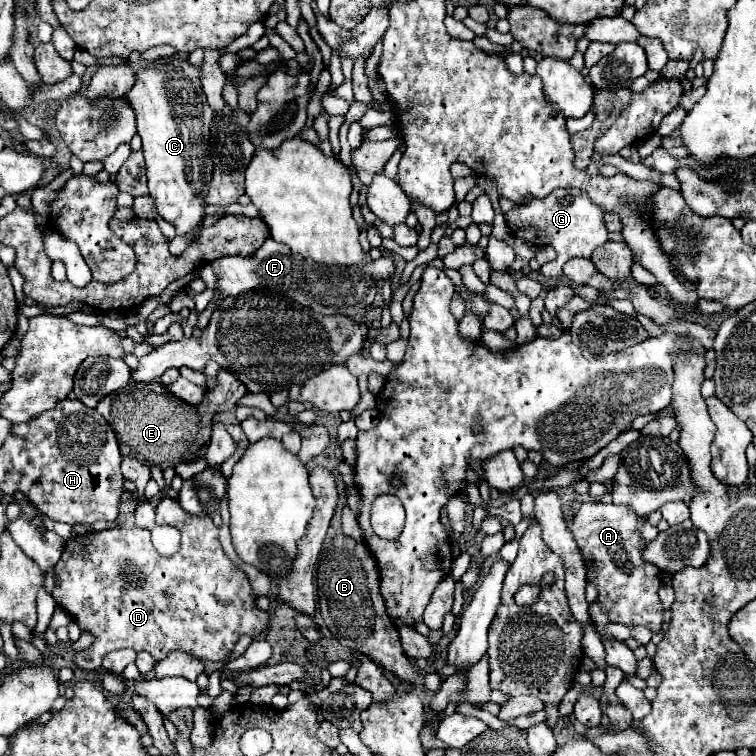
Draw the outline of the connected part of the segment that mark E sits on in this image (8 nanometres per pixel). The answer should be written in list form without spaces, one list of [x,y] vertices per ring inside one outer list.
[[[220,369],[216,381],[218,381],[216,387],[206,393],[202,405],[198,407],[178,401],[158,383],[136,385],[136,381],[130,381],[124,391],[104,397],[98,403],[96,411],[100,411],[100,415],[114,429],[122,455],[134,455],[144,465],[158,465],[162,469],[168,469],[176,467],[178,463],[186,463],[194,451],[198,451],[208,443],[200,439],[200,427],[204,417],[212,415],[216,407],[236,405],[238,399],[246,395],[244,383],[234,373]]]

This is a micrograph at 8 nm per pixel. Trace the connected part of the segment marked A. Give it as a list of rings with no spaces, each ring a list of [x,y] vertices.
[[[582,503],[572,519],[570,531],[584,555],[588,565],[588,583],[598,589],[598,601],[608,609],[608,619],[612,623],[622,623],[626,627],[644,625],[652,633],[662,627],[662,601],[658,597],[660,569],[656,565],[642,561],[644,539],[640,527],[644,517],[632,513],[626,505],[600,505]]]

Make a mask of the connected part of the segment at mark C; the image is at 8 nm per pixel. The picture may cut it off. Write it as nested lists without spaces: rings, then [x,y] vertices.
[[[172,59],[170,65],[168,65],[168,63],[160,63],[156,69],[152,67],[152,69],[140,71],[140,73],[136,75],[134,87],[128,91],[126,97],[128,97],[128,101],[130,101],[130,105],[132,105],[134,113],[136,113],[138,133],[140,133],[140,137],[142,137],[142,151],[144,151],[144,157],[146,157],[148,189],[150,189],[150,195],[152,195],[152,199],[154,199],[154,203],[156,203],[156,209],[158,209],[158,213],[160,213],[162,219],[166,219],[168,223],[172,223],[172,225],[176,227],[176,235],[186,235],[186,233],[190,233],[190,235],[192,235],[192,241],[196,241],[196,237],[200,237],[200,225],[202,225],[202,221],[204,221],[204,217],[206,217],[206,213],[204,213],[204,207],[206,207],[204,197],[206,197],[206,193],[208,193],[210,179],[212,179],[212,157],[210,157],[210,141],[208,141],[208,139],[210,139],[210,123],[212,123],[212,117],[214,117],[214,111],[212,111],[210,105],[204,101],[202,85],[200,85],[200,79],[198,79],[198,67],[192,67],[192,65],[188,65],[186,61],[184,61],[184,65],[176,65],[174,61],[178,61],[178,59]]]

